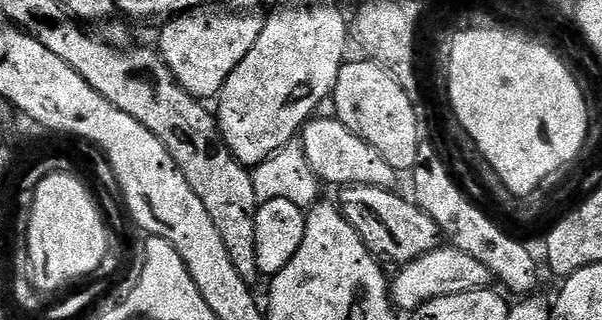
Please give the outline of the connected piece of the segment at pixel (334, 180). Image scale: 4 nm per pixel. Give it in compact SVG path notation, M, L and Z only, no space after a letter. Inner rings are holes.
M312 117L301 131L301 141L305 148L305 160L309 160L309 168L319 177L320 183L338 188L348 186L380 186L386 190L396 184L397 171L385 164L385 156L373 148L373 144L365 144L361 136L349 132L339 119Z

